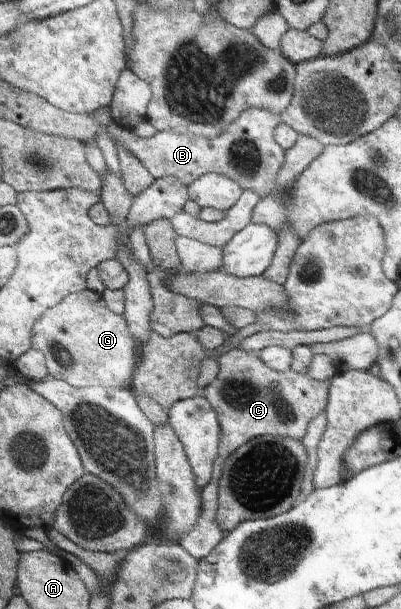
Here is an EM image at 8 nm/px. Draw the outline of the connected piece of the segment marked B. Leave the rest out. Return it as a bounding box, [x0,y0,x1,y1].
[109,108,286,199]

